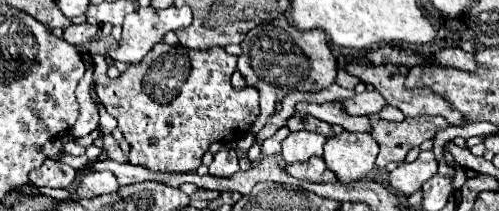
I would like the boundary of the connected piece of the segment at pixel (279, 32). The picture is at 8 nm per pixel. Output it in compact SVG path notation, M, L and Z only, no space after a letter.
M285 16L275 18L269 24L257 26L247 32L245 40L241 42L241 56L239 56L239 72L259 92L261 114L253 124L253 132L259 132L267 120L277 114L275 104L283 100L285 94L299 90L299 92L321 92L335 84L337 78L337 60L327 46L327 38L323 30L309 30L299 32Z

